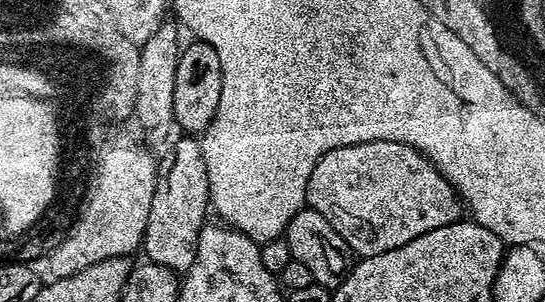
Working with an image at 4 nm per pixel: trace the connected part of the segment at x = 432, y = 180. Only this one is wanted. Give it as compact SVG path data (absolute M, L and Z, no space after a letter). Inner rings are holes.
M363 142L323 154L311 170L305 195L313 208L364 258L407 246L415 238L458 219L459 197L419 150L403 142Z

